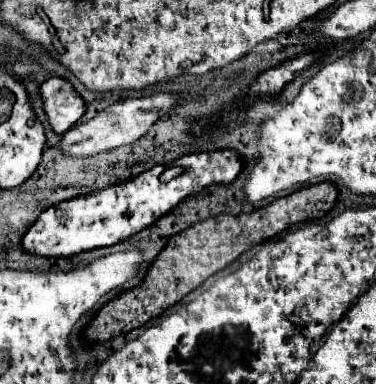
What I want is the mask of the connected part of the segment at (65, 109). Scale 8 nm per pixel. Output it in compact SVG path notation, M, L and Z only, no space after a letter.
M49 78L39 86L43 110L55 134L67 132L85 112L85 102L73 86L61 78Z

